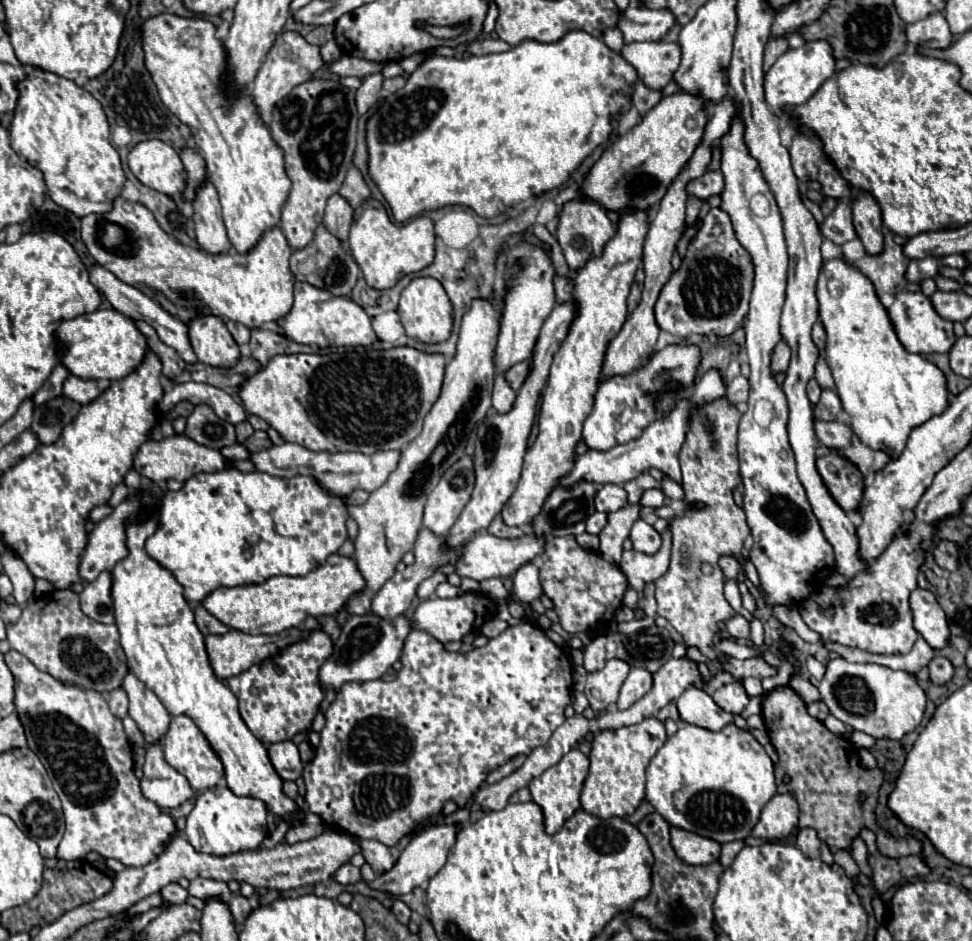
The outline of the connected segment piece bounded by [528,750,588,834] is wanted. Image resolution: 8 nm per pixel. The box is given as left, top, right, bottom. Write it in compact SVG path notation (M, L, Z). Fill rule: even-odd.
M570 750L556 766L548 768L542 776L534 778L528 784L532 800L544 812L544 826L548 834L556 834L562 828L562 824L580 808L580 790L586 774L588 774L588 758L580 750Z

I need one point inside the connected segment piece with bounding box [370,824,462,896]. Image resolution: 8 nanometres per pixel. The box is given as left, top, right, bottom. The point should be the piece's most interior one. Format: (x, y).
(425, 855)

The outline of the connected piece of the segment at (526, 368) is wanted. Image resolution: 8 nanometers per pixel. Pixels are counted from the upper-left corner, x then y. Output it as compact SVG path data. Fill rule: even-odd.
M524 360L524 362L516 364L516 366L512 366L506 372L506 378L508 378L508 382L510 382L510 386L514 390L520 390L522 384L524 384L524 380L526 380L526 376L528 376L528 372L530 372L530 362Z

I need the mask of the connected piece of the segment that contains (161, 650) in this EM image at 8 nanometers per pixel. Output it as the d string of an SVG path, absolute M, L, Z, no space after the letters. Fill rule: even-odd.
M150 516L144 522L130 522L126 528L130 554L112 570L114 616L128 666L132 674L160 698L172 716L184 714L194 720L218 754L228 788L236 796L258 798L266 802L268 812L286 818L288 826L298 826L304 822L304 812L282 792L282 778L276 774L264 744L244 724L236 696L214 676L204 648L204 636L194 622L192 608L182 596L184 588L144 550L144 542L156 526L156 516Z

